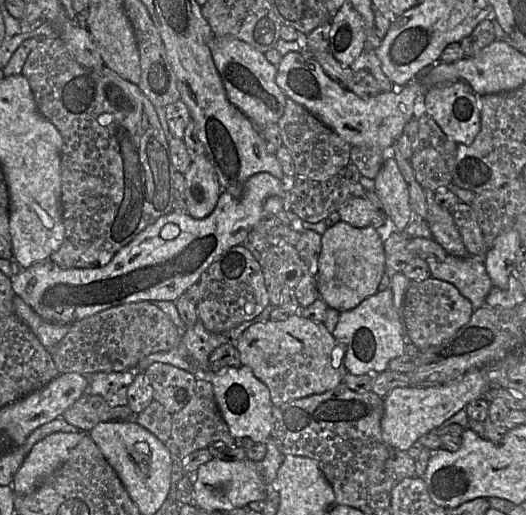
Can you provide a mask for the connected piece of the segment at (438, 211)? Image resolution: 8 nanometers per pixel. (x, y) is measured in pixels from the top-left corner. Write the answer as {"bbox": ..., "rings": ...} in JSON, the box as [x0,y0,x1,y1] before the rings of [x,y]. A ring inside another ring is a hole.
{"bbox":[424,189,468,258],"rings":[[[424,189],[424,192],[427,202],[427,216],[424,220],[430,228],[432,238],[450,255],[459,258],[468,256],[452,213],[435,202],[435,191]]]}

